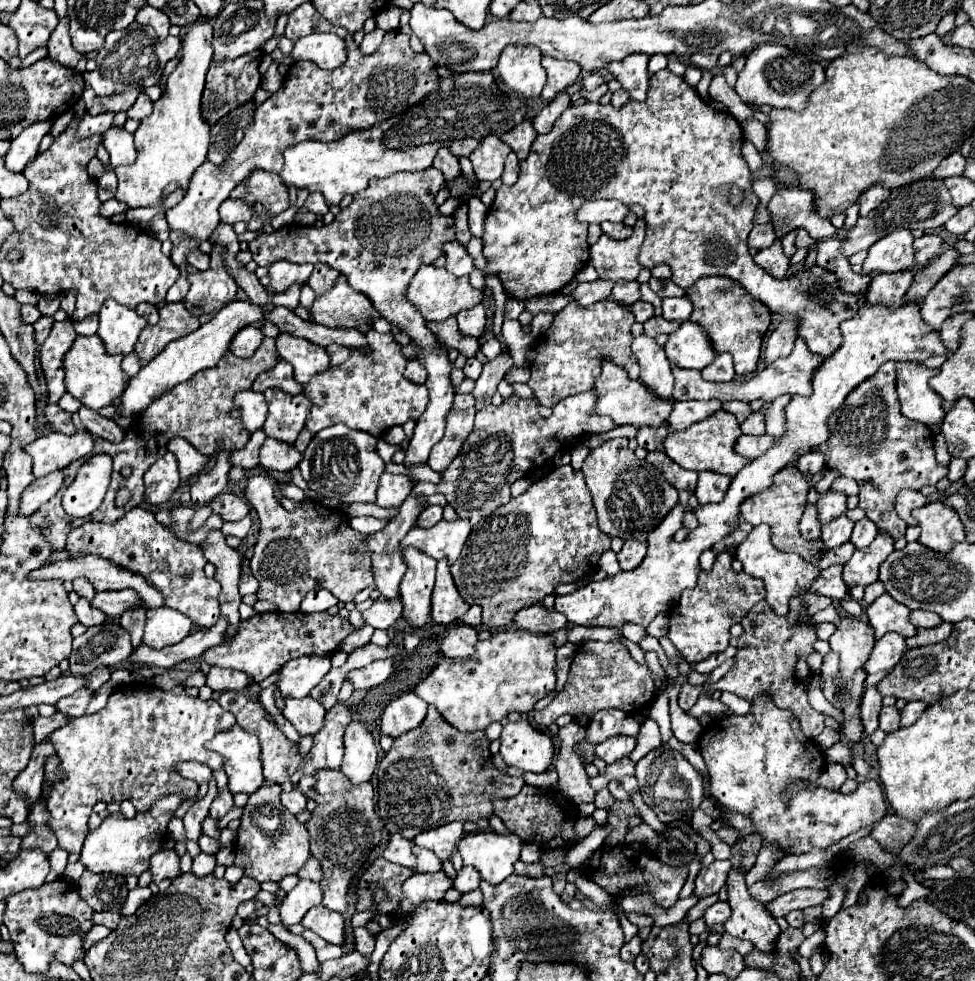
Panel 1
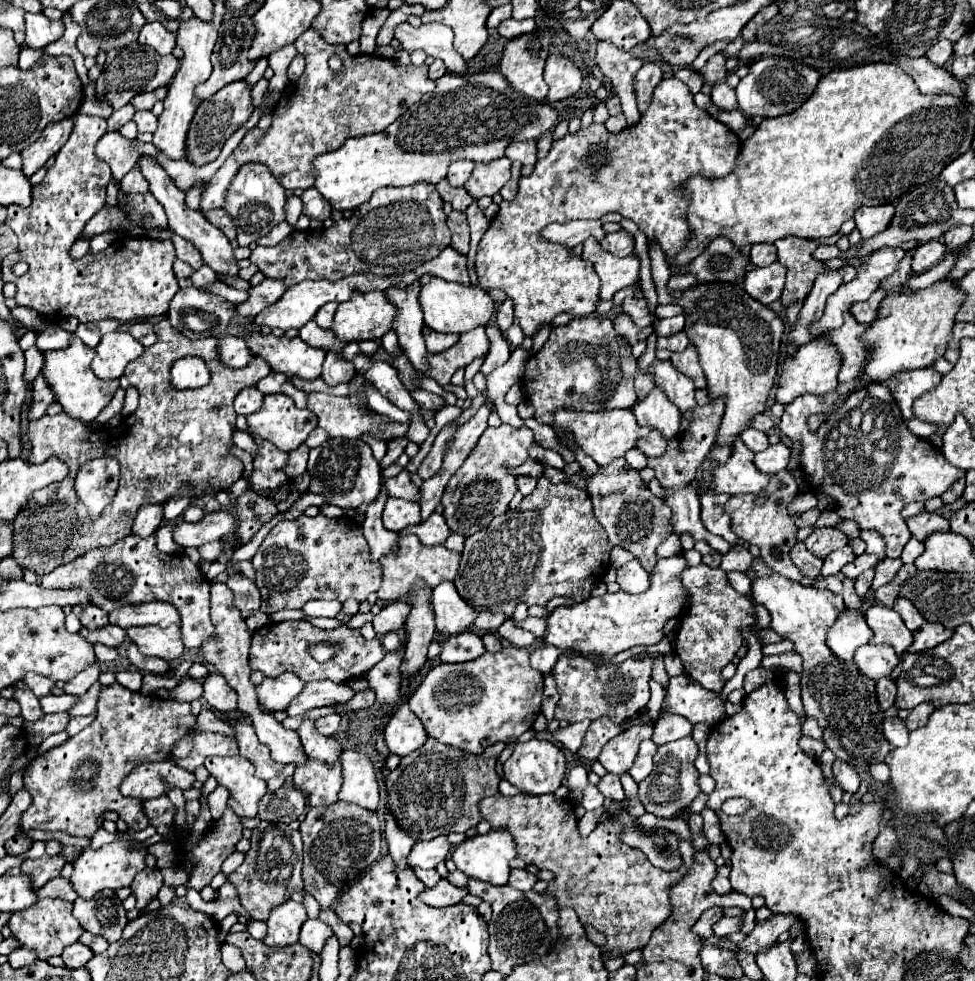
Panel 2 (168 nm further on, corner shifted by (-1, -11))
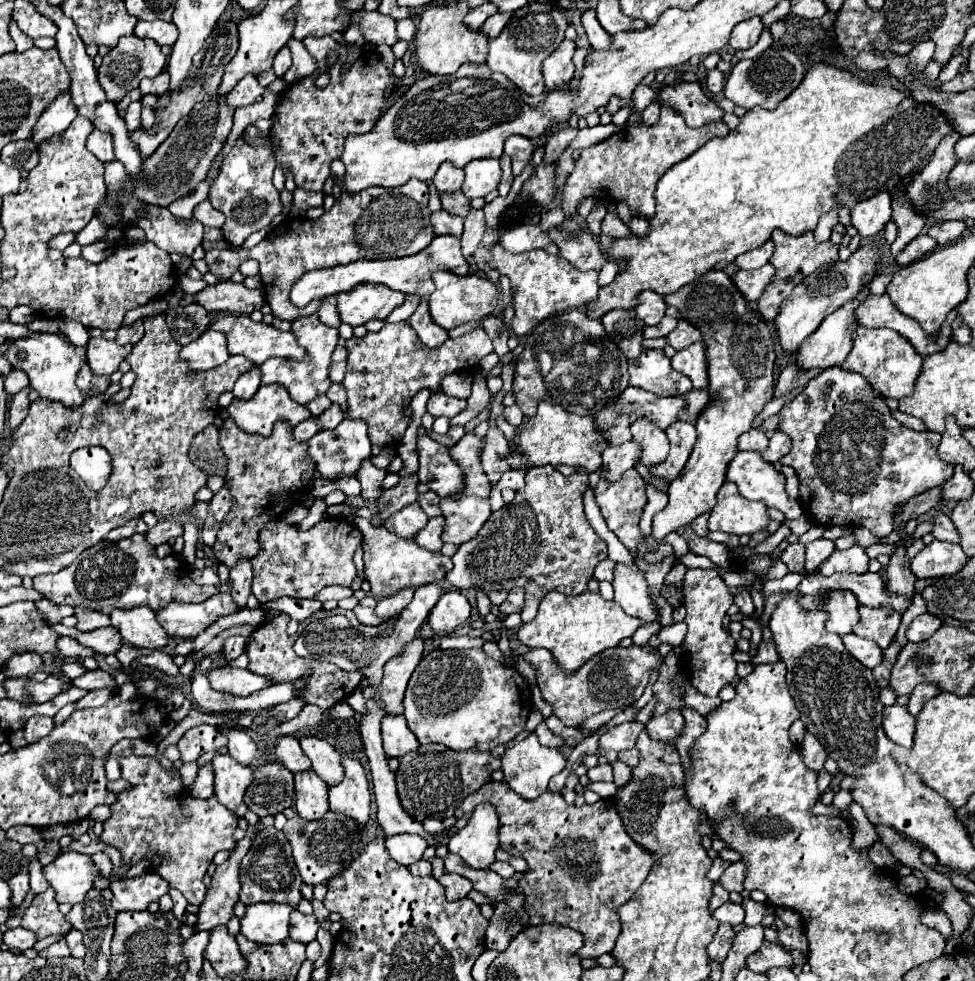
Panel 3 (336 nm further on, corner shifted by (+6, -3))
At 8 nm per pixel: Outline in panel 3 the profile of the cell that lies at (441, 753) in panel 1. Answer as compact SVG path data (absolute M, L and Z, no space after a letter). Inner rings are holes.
M439 743L421 745L417 751L409 751L407 755L399 757L395 777L401 805L419 823L429 817L439 821L449 819L455 815L455 809L467 795L475 793L479 787L491 781L491 773L495 769L499 769L499 759L495 759L489 751L453 751Z

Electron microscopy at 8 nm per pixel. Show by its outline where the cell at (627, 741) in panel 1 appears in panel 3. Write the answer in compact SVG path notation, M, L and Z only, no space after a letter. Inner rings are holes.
M631 721L631 723L621 723L613 729L609 729L607 733L601 735L599 739L599 747L603 751L625 751L625 749L631 749L635 747L635 741L639 737L639 733L645 729L643 723L637 723L637 721Z

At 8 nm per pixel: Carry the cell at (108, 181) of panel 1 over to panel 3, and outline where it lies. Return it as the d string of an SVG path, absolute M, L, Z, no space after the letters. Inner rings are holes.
M67 231L67 233L61 233L61 235L55 235L53 239L51 239L51 243L49 243L49 247L53 247L53 249L65 249L65 247L69 247L73 241L75 241L75 237L77 237L77 233L73 233L73 231Z

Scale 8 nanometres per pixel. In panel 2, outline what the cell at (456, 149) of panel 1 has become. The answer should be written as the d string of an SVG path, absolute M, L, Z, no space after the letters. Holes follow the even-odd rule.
M454 161L448 169L448 183L452 187L462 187L468 179L470 179L470 173L472 173L472 167L474 163L472 161Z

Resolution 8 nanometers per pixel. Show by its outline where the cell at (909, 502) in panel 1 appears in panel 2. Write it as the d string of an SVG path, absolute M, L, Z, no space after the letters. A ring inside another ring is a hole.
M918 513L918 515L910 517L910 519L906 521L906 525L908 525L910 533L912 533L918 541L926 541L928 535L932 535L932 533L936 533L936 531L942 531L942 533L950 531L948 519L944 519L944 517L936 515L936 513Z

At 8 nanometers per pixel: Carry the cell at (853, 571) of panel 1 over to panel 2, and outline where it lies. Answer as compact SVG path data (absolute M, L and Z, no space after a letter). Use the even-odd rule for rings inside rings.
M860 531L860 539L868 545L868 547L866 547L866 553L874 553L874 555L878 555L880 559L886 557L882 535L878 535L876 531Z

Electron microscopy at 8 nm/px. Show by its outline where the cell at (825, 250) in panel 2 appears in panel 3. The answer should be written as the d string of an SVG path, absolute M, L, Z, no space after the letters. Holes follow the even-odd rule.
M837 209L825 213L825 215L819 219L817 229L813 231L813 233L815 233L815 241L817 241L817 243L819 243L819 241L821 241L821 243L827 241L829 235L831 235L831 227L833 227L835 223L839 223L839 219L837 219Z

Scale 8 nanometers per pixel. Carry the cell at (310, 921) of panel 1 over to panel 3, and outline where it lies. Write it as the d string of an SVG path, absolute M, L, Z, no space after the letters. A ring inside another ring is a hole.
M297 909L291 913L291 923L289 923L289 937L299 941L299 943L311 943L317 935L317 919L315 915L303 915Z

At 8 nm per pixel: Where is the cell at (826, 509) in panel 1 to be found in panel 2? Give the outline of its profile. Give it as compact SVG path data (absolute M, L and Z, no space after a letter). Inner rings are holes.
M836 527L816 529L814 535L816 535L816 543L812 545L812 553L818 559L826 559L828 553L832 553L832 551L836 551L848 543L848 537L842 531L838 531Z

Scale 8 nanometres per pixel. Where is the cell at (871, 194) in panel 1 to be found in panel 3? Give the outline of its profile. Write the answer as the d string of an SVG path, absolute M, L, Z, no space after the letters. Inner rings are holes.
M887 191L855 203L851 209L851 223L861 237L879 233L891 219L891 195Z

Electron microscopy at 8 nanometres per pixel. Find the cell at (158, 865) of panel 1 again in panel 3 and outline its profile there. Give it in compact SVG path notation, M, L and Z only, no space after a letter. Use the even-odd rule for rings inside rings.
M103 852L93 855L93 862L98 865L103 876L109 878L113 875L113 865L110 858Z

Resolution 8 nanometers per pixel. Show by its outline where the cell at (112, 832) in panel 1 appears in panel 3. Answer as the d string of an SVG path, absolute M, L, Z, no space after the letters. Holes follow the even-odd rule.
M65 851L49 865L45 865L43 873L57 893L55 899L59 903L73 905L79 903L93 887L93 881L99 875L99 867L93 863L93 855Z

